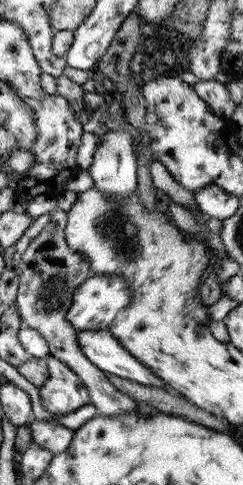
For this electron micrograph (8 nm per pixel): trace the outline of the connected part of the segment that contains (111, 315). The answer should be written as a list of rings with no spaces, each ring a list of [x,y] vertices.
[[[94,275],[74,290],[73,304],[67,315],[68,321],[77,331],[107,330],[114,318],[133,302],[133,295],[128,287],[123,278]]]

